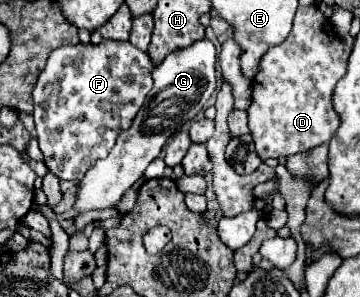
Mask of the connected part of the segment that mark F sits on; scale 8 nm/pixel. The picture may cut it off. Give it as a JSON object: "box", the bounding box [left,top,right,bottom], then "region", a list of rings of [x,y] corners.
{"box":[34,40,154,180],"region":[[[106,40],[98,46],[78,44],[56,48],[34,86],[34,124],[48,172],[60,180],[82,180],[94,162],[110,152],[118,134],[132,124],[146,94],[152,90],[152,70],[154,62],[150,56],[138,52],[128,42]]]}

